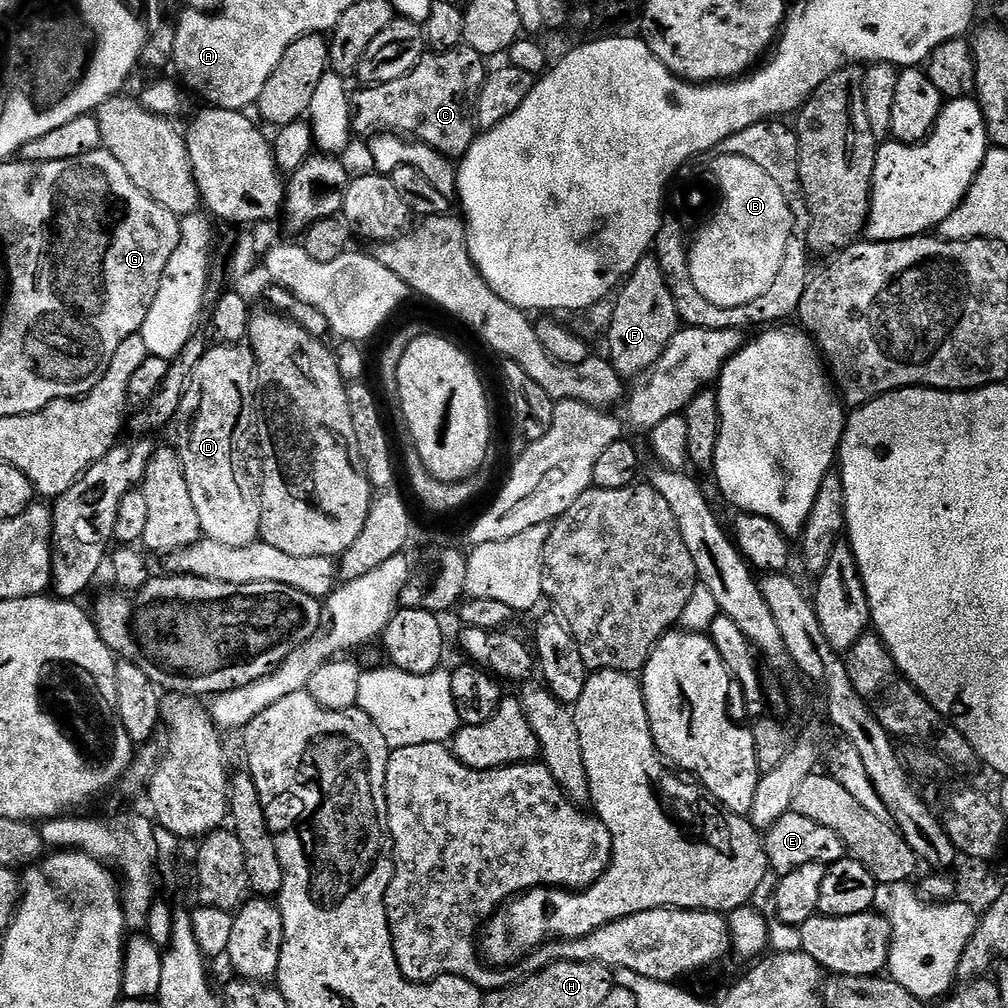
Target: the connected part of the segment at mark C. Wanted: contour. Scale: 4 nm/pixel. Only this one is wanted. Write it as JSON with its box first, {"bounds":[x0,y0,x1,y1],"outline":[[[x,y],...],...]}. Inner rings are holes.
{"bounds":[351,46,486,158],"outline":[[[461,46],[451,48],[448,52],[432,52],[425,54],[410,70],[410,74],[402,74],[402,78],[394,78],[394,82],[369,84],[360,86],[351,93],[352,130],[357,137],[371,137],[373,134],[390,132],[438,150],[443,156],[463,158],[470,150],[478,135],[476,123],[476,103],[484,85],[486,75],[485,57],[479,56],[473,48]]]}

